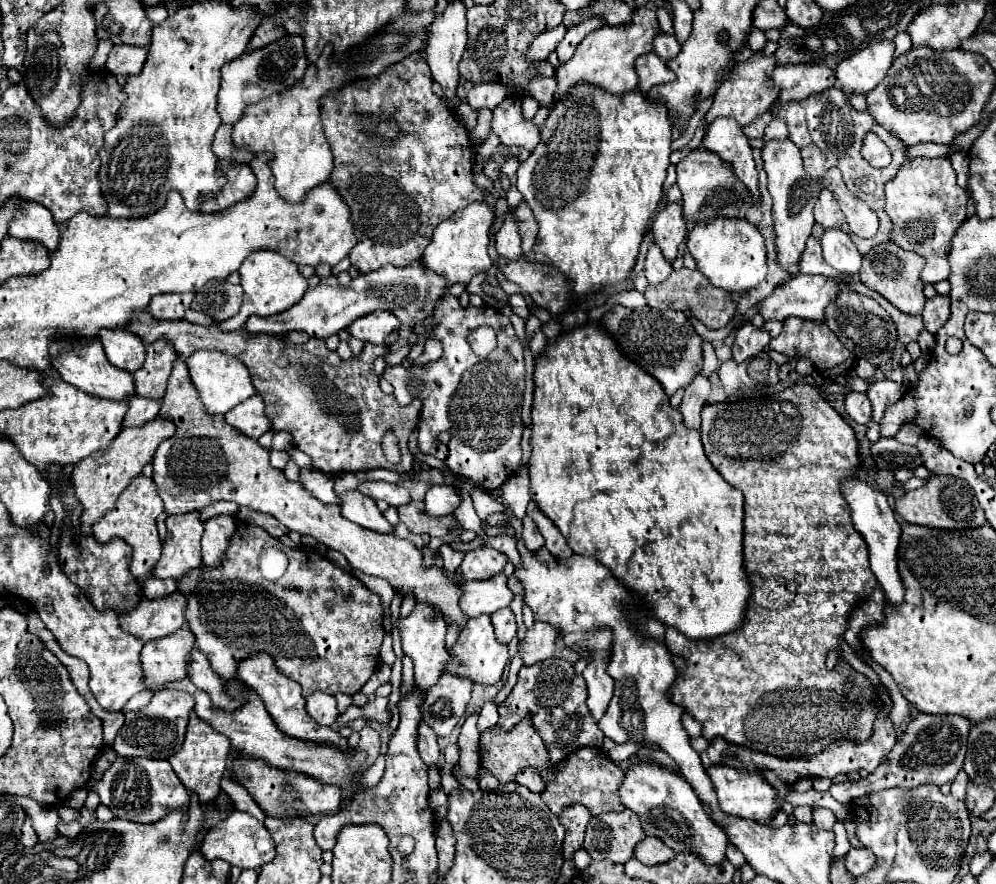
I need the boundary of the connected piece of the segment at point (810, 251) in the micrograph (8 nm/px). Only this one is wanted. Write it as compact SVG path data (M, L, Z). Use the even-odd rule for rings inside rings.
M809 237L799 267L801 267L801 273L809 273L809 275L819 273L819 275L827 275L827 277L839 277L839 273L825 263L825 259L821 255L819 239L815 239L815 237Z

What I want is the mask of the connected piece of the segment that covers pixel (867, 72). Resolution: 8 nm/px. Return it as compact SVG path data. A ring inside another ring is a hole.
M879 41L871 43L871 47L865 47L863 51L843 59L835 71L837 75L837 87L845 95L849 93L869 93L877 87L877 83L885 77L893 63L893 41Z

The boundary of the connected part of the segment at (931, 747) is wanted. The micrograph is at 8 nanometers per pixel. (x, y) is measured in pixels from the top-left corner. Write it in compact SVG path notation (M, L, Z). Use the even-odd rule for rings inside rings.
M919 713L903 731L903 737L891 749L891 755L865 779L845 781L839 785L831 785L831 797L841 803L851 803L855 797L869 795L871 791L883 791L891 787L913 789L925 783L945 785L955 779L959 769L963 767L965 751L967 751L967 735L971 729L971 721L959 715L923 715Z

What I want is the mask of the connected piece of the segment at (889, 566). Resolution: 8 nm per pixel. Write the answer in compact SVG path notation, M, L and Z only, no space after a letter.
M845 479L841 483L841 493L843 493L843 497L851 509L853 527L863 535L863 539L867 543L871 571L875 573L877 581L883 585L885 601L891 605L897 605L899 601L903 601L903 583L901 583L899 571L897 571L897 547L899 547L901 527L895 519L895 513L889 507L883 491L869 487L867 483L861 483L859 479Z

